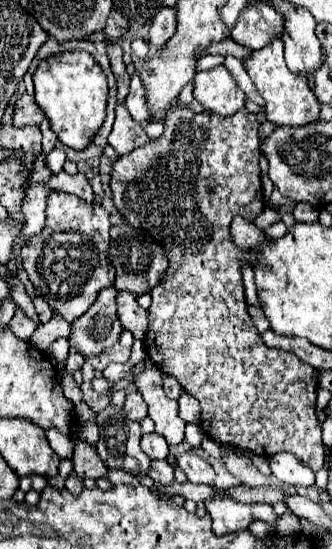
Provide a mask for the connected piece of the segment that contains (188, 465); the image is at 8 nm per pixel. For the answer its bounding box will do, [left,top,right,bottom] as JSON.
[177,449,215,485]

